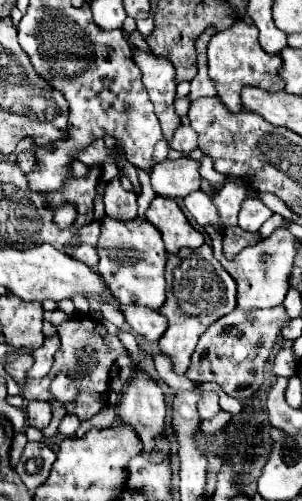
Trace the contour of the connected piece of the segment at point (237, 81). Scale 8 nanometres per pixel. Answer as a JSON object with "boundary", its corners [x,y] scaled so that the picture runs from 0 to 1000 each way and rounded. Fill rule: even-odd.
{"boundary":[[[785,40],[772,56],[719,64],[685,92],[685,128],[692,128],[692,156],[712,164],[719,196],[758,216],[758,224],[798,224],[805,208],[791,200],[791,180],[805,172],[871,176],[884,184],[937,180],[937,168],[917,152],[917,136],[930,132],[930,112],[891,112],[871,104],[851,80],[851,56],[818,52],[805,40]]]}

